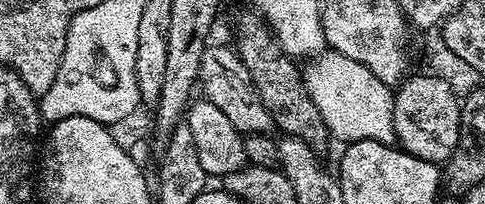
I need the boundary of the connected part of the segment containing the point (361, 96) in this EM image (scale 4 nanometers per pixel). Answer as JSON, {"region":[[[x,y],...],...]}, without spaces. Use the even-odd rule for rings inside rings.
{"region":[[[330,48],[314,55],[306,66],[302,71],[303,82],[313,104],[317,104],[317,112],[321,112],[321,120],[325,120],[327,133],[332,139],[340,138],[343,144],[366,138],[386,146],[395,142],[392,87],[377,80],[377,76],[373,76],[365,64],[357,64],[357,60],[349,60],[349,56],[341,56]]]}

